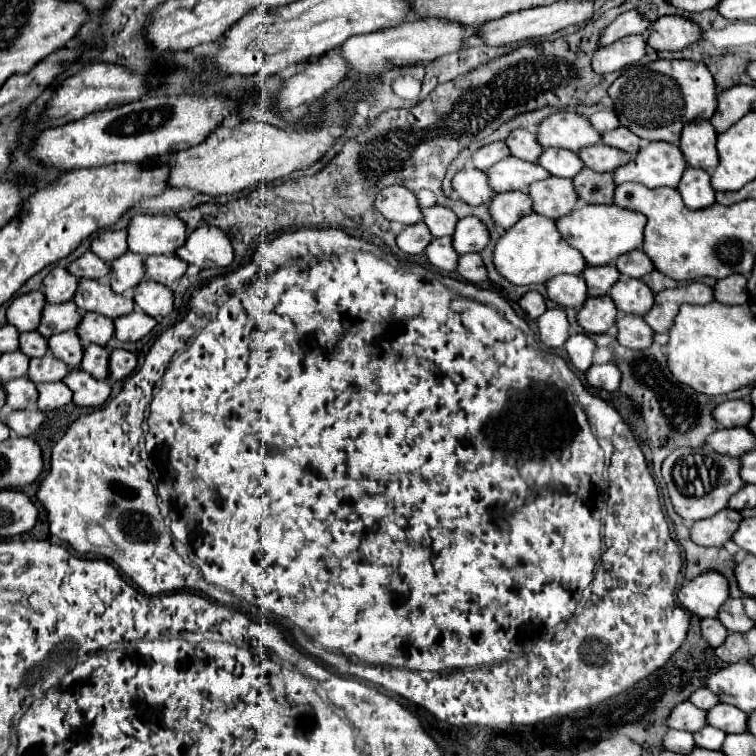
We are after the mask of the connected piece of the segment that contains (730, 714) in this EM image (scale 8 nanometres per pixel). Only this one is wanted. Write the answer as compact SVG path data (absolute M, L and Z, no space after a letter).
M717 704L711 710L707 710L707 722L715 728L721 728L725 734L743 734L747 732L745 720L749 716L741 712L737 706L731 704Z

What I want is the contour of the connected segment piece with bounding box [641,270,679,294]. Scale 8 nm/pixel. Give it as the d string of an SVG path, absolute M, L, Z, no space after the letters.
M649 272L647 276L643 276L641 278L655 294L657 292L661 292L661 290L665 290L665 288L675 288L675 286L679 286L679 282L677 280L673 280L673 278L669 278L669 276L665 276L663 272Z

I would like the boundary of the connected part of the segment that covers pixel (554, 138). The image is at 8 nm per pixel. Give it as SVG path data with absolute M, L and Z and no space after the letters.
M559 110L547 116L539 126L537 138L543 148L565 148L573 152L601 142L601 134L593 124L585 116L569 110Z

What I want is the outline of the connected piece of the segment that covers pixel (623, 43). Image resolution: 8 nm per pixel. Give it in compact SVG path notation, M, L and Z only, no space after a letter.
M625 36L609 46L601 46L593 56L593 70L597 74L619 72L635 66L647 54L647 44L643 36Z

